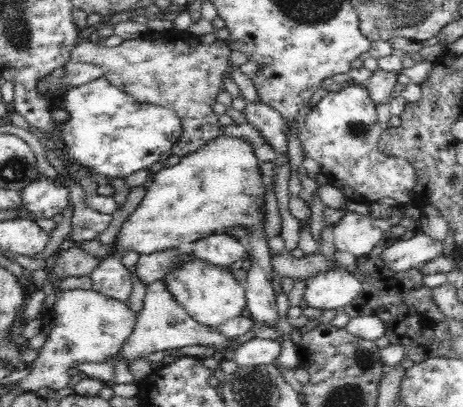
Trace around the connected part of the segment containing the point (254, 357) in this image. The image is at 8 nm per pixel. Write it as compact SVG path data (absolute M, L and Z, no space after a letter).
M254 337L235 350L233 361L238 367L271 365L276 363L281 353L281 346L278 341Z

